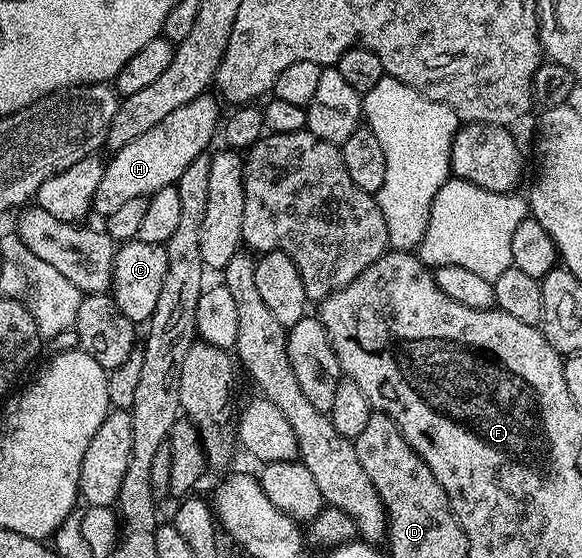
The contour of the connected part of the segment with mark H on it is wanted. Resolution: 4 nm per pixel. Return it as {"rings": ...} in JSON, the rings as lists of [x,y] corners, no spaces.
{"rings":[[[204,94],[193,98],[193,102],[185,102],[185,106],[177,106],[177,110],[173,110],[173,114],[165,114],[165,118],[161,118],[153,130],[145,130],[145,134],[133,138],[129,146],[114,153],[110,157],[112,160],[106,161],[101,182],[97,182],[97,194],[93,194],[91,206],[94,215],[105,218],[126,200],[142,196],[150,198],[165,186],[178,185],[185,166],[189,166],[193,158],[204,155],[211,139],[217,136],[221,116],[219,118],[220,101],[216,100],[211,94]]]}

